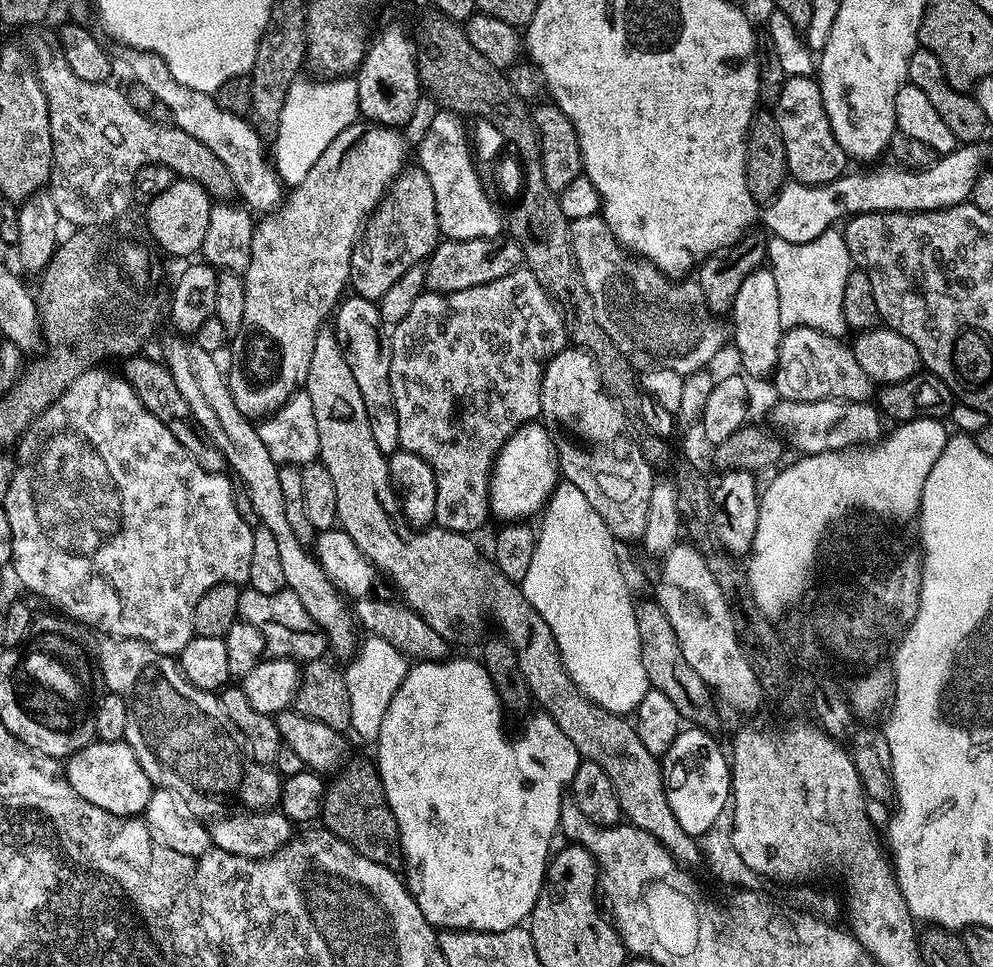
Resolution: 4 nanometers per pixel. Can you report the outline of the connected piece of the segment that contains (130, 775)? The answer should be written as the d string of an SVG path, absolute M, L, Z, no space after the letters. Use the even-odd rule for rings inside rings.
M100 740L87 745L81 752L67 757L66 775L74 790L86 802L102 806L110 814L139 817L148 807L154 785L134 750L124 740L106 742Z

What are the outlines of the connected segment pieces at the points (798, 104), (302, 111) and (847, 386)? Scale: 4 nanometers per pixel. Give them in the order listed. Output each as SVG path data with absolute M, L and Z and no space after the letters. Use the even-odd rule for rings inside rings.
M789 76L783 82L774 115L785 143L791 179L802 184L829 184L840 179L850 157L836 140L819 83L812 76Z
M304 79L292 81L286 94L286 102L282 106L282 118L274 141L274 167L281 181L288 186L301 184L318 162L318 158L322 158L324 151L340 134L357 123L356 115L359 117L362 112L355 79Z
M790 328L781 335L780 349L774 369L776 392L781 401L814 402L815 400L842 400L850 404L871 401L874 382L858 366L855 351L844 345L843 339L828 336L813 328Z

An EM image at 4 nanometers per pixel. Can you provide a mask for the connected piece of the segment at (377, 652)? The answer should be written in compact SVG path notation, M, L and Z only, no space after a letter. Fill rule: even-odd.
M367 637L365 644L359 647L357 654L347 663L347 670L343 671L344 685L350 696L351 729L372 739L379 735L381 723L388 712L393 697L400 691L401 685L407 680L407 657L391 647L385 640Z

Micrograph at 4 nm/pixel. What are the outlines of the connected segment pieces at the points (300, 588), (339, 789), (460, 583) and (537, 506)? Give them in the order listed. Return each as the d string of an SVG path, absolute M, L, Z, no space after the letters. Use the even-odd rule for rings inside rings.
M279 479L268 480L268 484L260 484L256 488L256 500L248 502L251 511L261 519L261 525L270 530L277 540L277 549L280 551L282 570L286 577L286 586L289 591L297 594L305 606L306 612L318 622L319 626L327 634L329 649L343 660L349 659L356 650L358 640L354 638L356 624L351 613L346 614L343 595L331 583L323 568L318 563L315 555L302 544L297 535L293 533L290 522L286 517L285 499L282 495L282 486Z
M369 766L361 770L360 776L344 776L333 788L331 785L322 813L323 827L346 842L360 856L370 858L370 862L395 869L396 863L402 860L402 837L388 805L380 773L375 767Z
M322 334L316 339L314 358L310 360L310 370L306 381L306 391L310 398L310 406L314 406L314 418L318 421L318 460L326 466L337 491L337 514L339 527L355 542L369 563L375 565L382 573L385 572L396 583L401 592L403 603L413 608L418 615L445 642L456 634L456 626L468 626L470 620L470 594L482 592L488 580L480 584L468 584L468 578L488 578L488 568L484 562L488 556L476 549L471 535L462 532L451 532L439 526L427 529L430 538L426 538L426 530L414 530L404 517L402 502L394 502L396 496L390 496L390 485L394 477L390 467L389 457L378 446L370 428L370 418L366 414L366 402L362 402L362 390L358 390L358 382L354 382L354 374L350 374L350 366L346 366L344 350L337 342L335 335Z
M543 423L525 424L504 443L496 457L490 481L490 508L493 513L505 516L508 522L520 522L524 516L532 516L547 505L558 483L560 461L556 458L556 448L548 436Z

